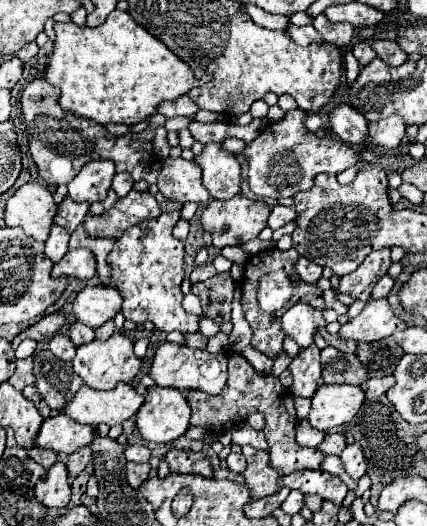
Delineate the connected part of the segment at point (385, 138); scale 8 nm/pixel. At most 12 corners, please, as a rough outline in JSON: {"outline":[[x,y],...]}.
{"outline":[[401,116],[369,124],[365,148],[395,150],[405,136]]}

